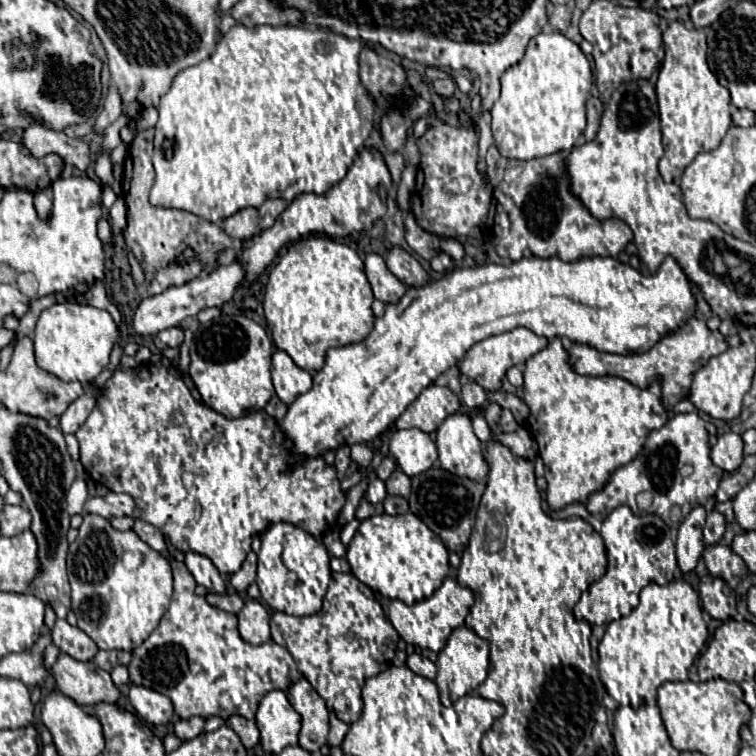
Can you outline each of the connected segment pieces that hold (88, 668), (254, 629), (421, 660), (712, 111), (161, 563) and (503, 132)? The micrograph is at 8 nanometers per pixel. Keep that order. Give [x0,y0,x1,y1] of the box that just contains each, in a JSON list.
[[51,653,119,707],[237,599,271,645],[407,655,437,679],[655,21,731,185],[67,515,173,651],[491,33,591,161]]

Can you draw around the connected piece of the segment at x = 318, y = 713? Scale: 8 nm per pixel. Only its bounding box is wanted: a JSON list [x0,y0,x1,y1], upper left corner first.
[287,677,329,755]

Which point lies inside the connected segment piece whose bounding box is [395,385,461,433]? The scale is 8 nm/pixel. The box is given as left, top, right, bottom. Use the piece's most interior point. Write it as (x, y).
(428, 411)

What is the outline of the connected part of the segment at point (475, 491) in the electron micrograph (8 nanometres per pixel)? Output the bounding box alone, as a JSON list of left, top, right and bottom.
[409,465,485,555]

